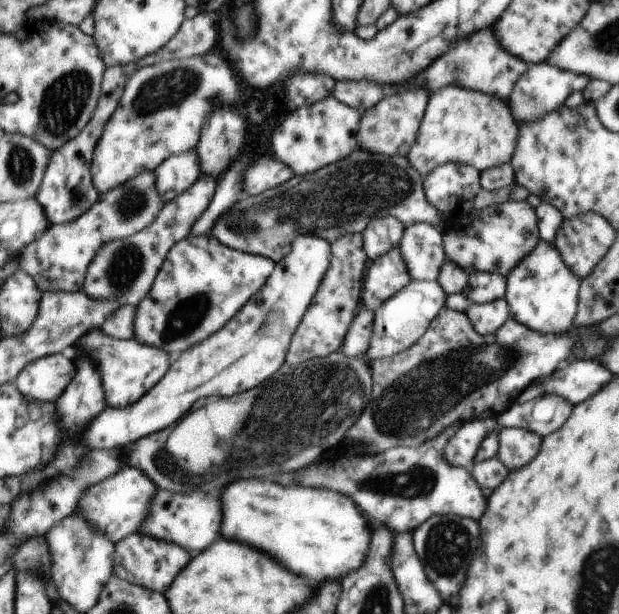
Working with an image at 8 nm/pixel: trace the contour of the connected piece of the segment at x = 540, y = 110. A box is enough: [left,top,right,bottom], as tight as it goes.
[508,63,590,124]

